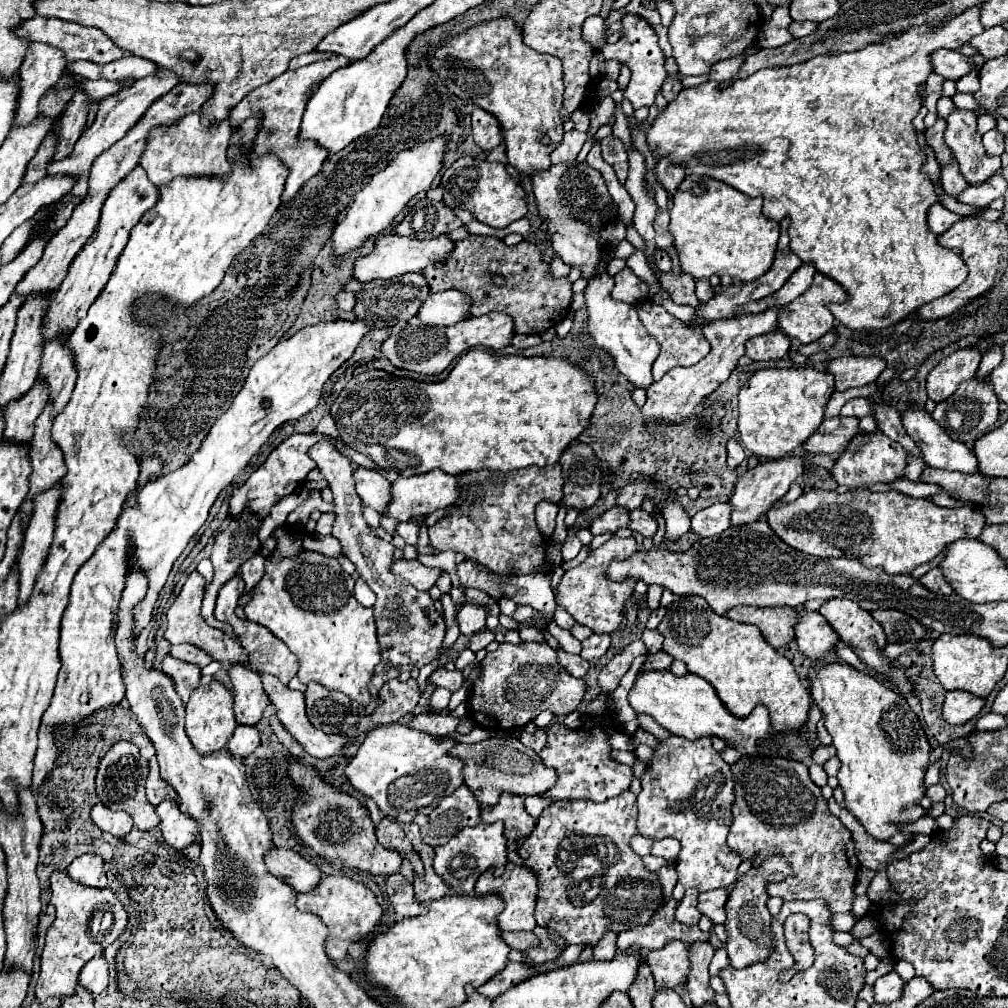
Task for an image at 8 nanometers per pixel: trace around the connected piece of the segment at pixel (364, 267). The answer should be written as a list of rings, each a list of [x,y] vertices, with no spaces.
[[[383,235],[377,239],[375,251],[367,257],[359,257],[355,261],[355,279],[357,281],[373,281],[373,279],[393,279],[411,271],[421,271],[433,263],[441,265],[447,261],[447,257],[453,253],[455,243],[447,235],[437,235],[429,241],[417,241],[411,237],[399,237],[399,235]]]

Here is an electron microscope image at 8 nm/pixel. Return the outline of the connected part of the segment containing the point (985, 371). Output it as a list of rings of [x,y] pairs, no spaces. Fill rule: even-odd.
[[[1001,345],[991,347],[991,349],[983,355],[983,359],[981,359],[981,365],[979,365],[979,369],[977,369],[977,379],[979,379],[979,381],[987,381],[987,379],[989,379],[989,373],[1001,363],[1001,359],[1003,359]]]

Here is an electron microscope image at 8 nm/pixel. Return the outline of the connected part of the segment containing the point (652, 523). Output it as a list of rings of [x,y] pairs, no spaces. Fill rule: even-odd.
[[[633,509],[629,529],[637,531],[641,537],[653,537],[657,533],[657,519],[643,509]]]

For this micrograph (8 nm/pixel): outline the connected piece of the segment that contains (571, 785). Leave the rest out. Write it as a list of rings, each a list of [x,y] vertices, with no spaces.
[[[607,711],[603,715],[587,715],[583,719],[583,725],[577,729],[569,729],[563,723],[555,723],[547,729],[547,745],[539,753],[545,765],[557,769],[559,779],[557,783],[543,793],[545,797],[551,797],[553,801],[559,799],[591,799],[591,801],[605,801],[609,797],[617,797],[625,789],[629,789],[629,783],[633,779],[633,769],[615,761],[611,757],[611,743],[609,735],[613,731],[619,731],[621,725],[615,721],[613,713]]]

